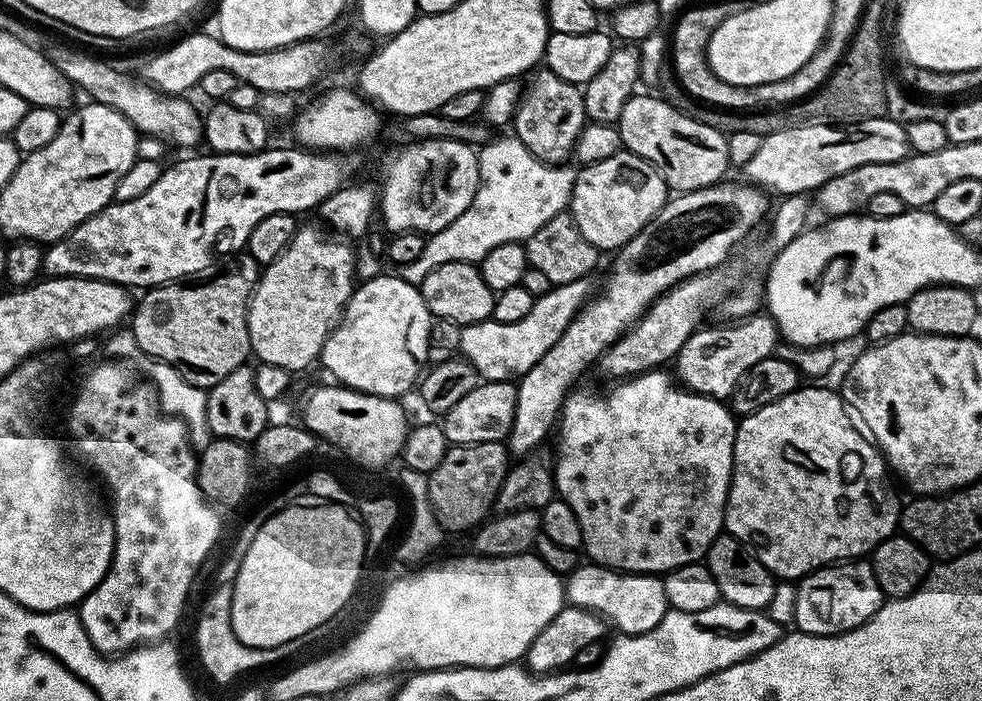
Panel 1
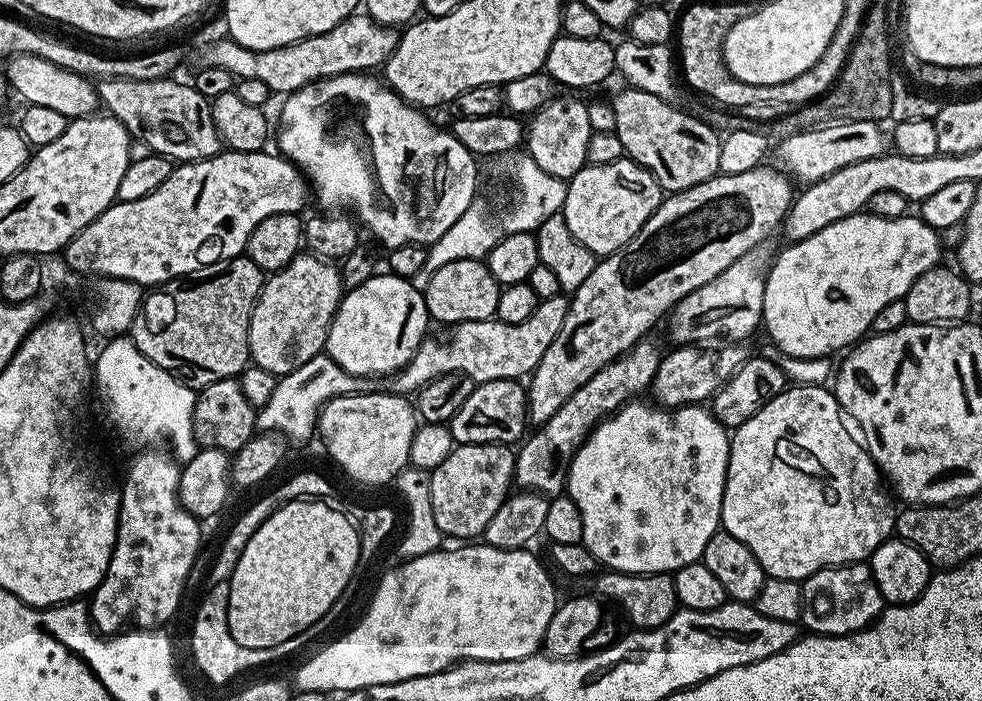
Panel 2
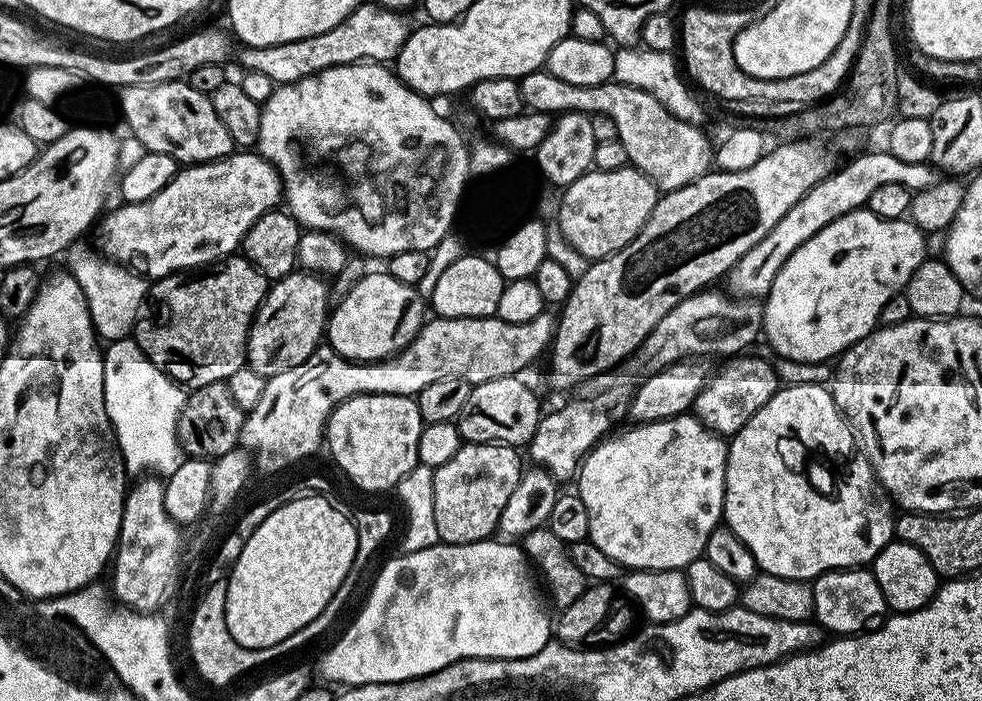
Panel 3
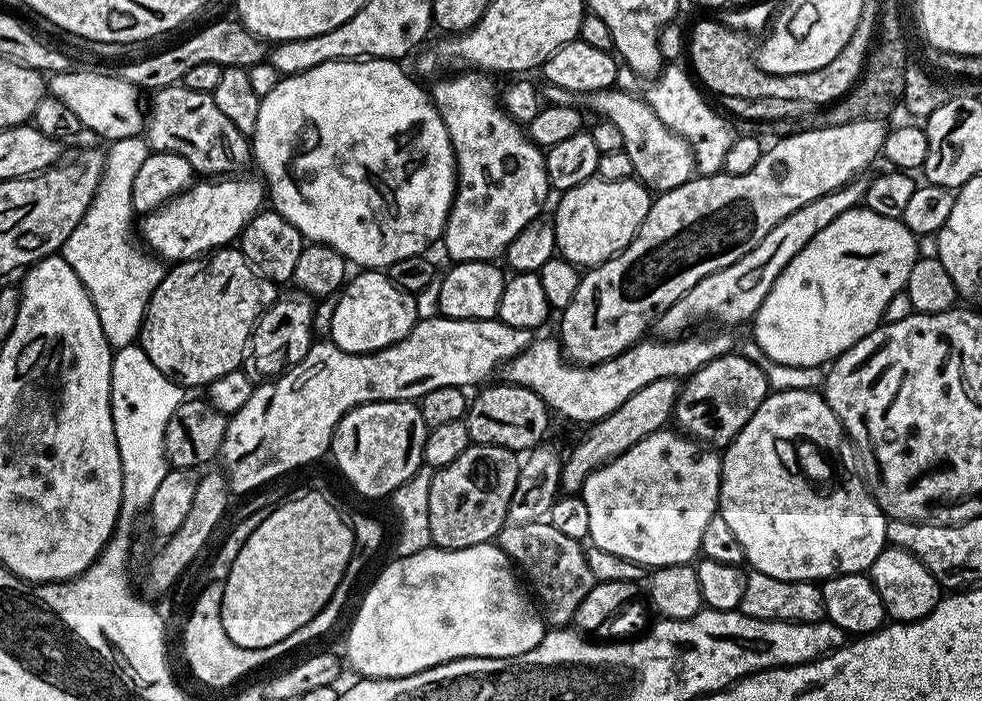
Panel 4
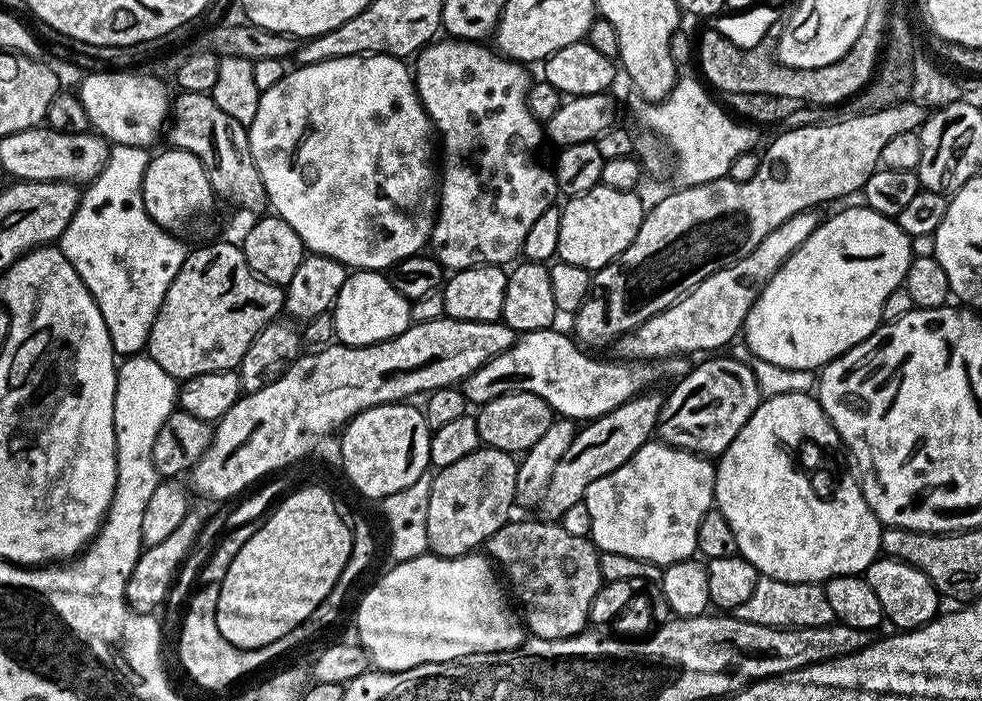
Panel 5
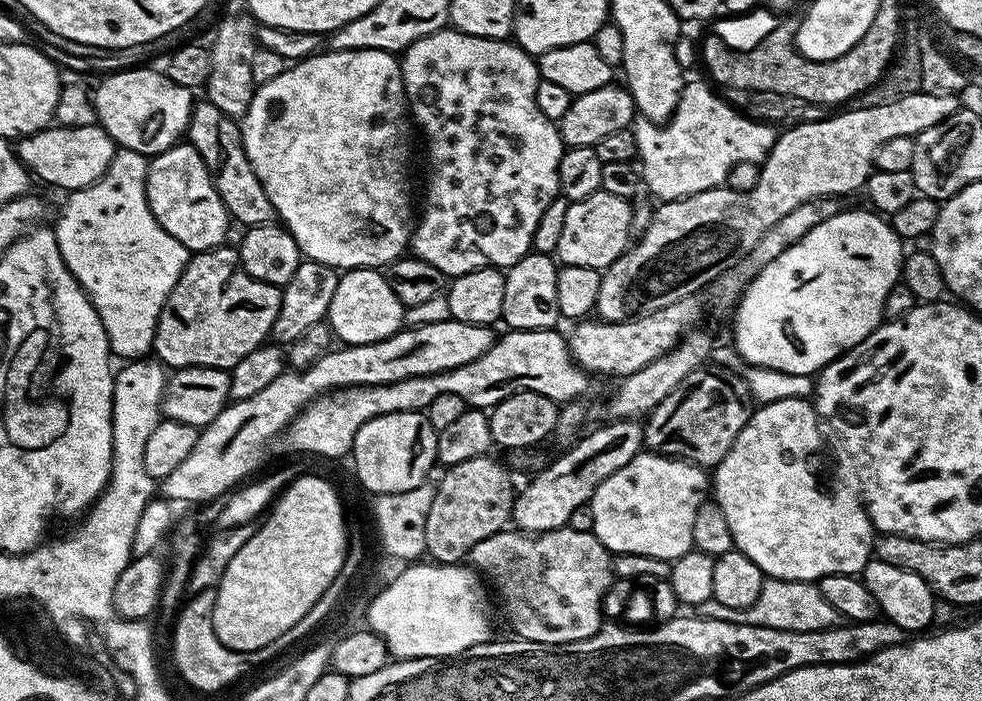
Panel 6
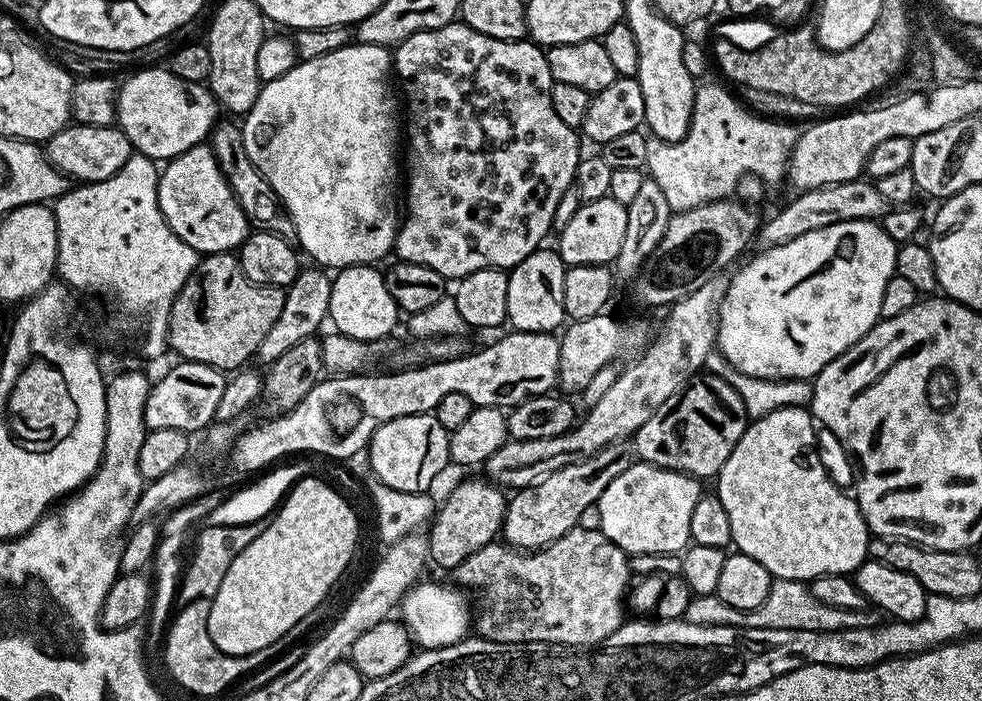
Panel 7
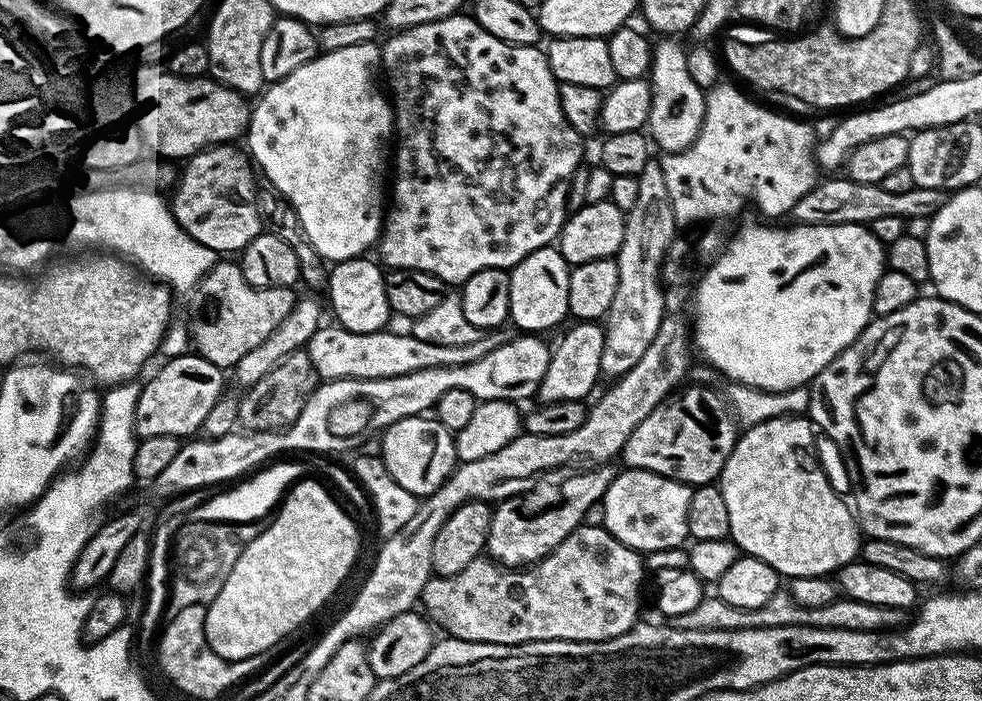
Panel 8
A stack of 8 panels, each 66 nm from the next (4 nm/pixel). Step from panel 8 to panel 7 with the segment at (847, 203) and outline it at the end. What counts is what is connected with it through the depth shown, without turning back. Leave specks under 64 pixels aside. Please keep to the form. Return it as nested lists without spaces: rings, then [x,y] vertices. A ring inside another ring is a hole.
[[[861,178],[850,182],[834,182],[821,188],[805,188],[795,193],[796,197],[781,212],[776,212],[768,221],[758,228],[758,240],[764,248],[773,248],[779,244],[790,242],[794,238],[802,238],[802,234],[810,234],[810,230],[822,230],[822,226],[834,226],[838,222],[851,220],[874,220],[883,218],[890,206],[878,194],[875,183],[871,179]]]

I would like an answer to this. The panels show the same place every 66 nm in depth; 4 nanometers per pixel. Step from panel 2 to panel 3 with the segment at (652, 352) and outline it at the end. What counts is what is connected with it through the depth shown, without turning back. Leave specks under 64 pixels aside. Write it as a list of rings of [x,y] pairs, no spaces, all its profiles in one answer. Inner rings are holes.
[[[576,400],[573,404],[564,404],[561,408],[556,408],[553,412],[545,411],[540,417],[540,425],[538,430],[534,430],[534,438],[526,446],[526,456],[528,456],[533,465],[538,468],[543,468],[557,482],[563,482],[577,475],[580,470],[580,461],[588,455],[591,448],[595,448],[601,440],[609,435],[612,424],[612,416],[604,408],[595,408],[592,404],[583,404],[582,401]]]

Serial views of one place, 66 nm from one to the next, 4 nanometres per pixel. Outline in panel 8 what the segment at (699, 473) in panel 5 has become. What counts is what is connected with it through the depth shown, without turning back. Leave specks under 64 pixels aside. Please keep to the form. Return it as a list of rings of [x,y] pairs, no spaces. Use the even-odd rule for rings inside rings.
[[[628,468],[621,476],[620,473],[613,475],[610,486],[606,490],[602,501],[606,510],[604,527],[608,529],[610,534],[614,534],[614,538],[618,538],[618,542],[630,546],[635,552],[641,554],[666,550],[667,548],[679,548],[689,539],[688,511],[690,510],[691,497],[692,488],[687,484],[646,470]]]

